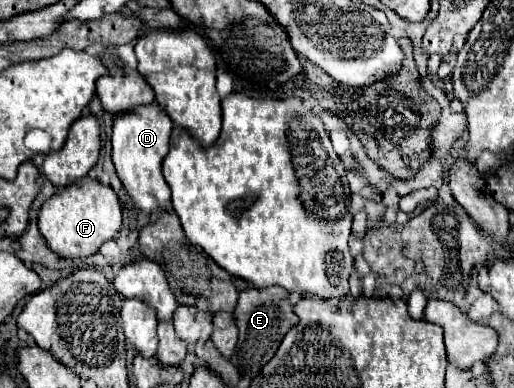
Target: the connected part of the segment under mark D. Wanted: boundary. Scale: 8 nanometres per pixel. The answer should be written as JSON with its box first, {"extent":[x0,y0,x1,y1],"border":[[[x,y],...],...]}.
{"extent":[111,103,171,213],"border":[[[157,103],[135,107],[131,113],[115,117],[111,135],[113,165],[127,195],[143,213],[163,213],[163,209],[167,211],[167,205],[171,201],[171,189],[165,183],[162,173],[163,157],[169,151],[171,129],[171,119],[167,117],[167,113],[163,113],[163,109]]]}

